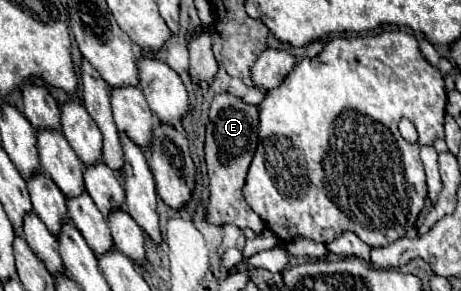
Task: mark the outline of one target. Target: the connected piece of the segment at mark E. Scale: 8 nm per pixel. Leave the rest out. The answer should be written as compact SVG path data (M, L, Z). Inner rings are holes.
M222 92L216 94L210 106L210 122L206 126L206 164L210 176L210 204L208 222L212 224L236 224L240 228L252 228L260 232L264 228L258 214L246 204L242 186L246 180L248 166L254 158L258 144L258 106L246 104L242 98Z

